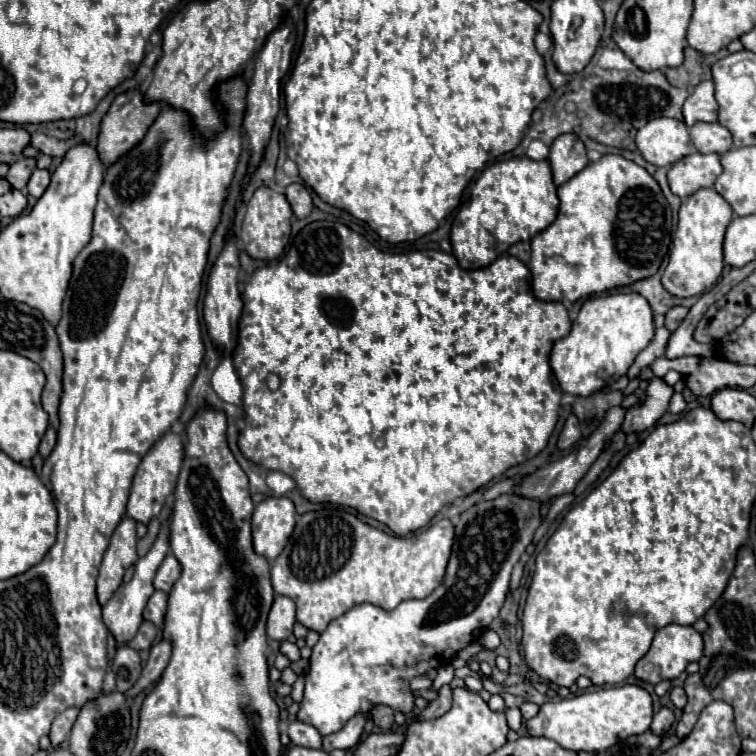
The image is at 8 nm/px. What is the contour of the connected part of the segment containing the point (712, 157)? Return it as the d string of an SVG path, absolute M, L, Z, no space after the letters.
M692 153L676 161L668 171L668 185L674 195L686 199L702 187L712 187L722 173L720 157L716 153Z

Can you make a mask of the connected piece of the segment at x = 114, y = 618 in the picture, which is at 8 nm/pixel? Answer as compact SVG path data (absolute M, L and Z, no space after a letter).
M162 529L160 535L158 535L158 539L156 539L156 543L154 543L152 549L148 551L148 555L144 555L144 557L136 563L136 569L134 569L132 579L130 579L128 583L120 585L118 591L114 593L114 597L102 607L104 623L106 623L108 631L114 635L116 643L126 643L126 641L130 641L130 639L138 633L138 629L140 629L140 625L142 625L142 609L144 609L148 597L154 593L152 577L156 575L156 569L160 567L160 561L164 559L166 551L168 551L168 529Z

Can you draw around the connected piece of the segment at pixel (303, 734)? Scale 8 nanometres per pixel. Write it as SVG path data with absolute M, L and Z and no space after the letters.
M294 721L290 723L288 729L290 741L292 745L300 745L300 747L310 747L310 749L322 749L322 735L316 727L302 723L302 721Z

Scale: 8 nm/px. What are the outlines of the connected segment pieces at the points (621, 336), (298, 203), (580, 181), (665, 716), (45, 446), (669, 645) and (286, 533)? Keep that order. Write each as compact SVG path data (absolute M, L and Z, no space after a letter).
M616 293L586 299L568 337L556 341L550 367L564 393L590 397L606 385L624 377L636 355L652 341L654 323L648 301L638 293Z
M292 183L292 185L286 187L284 195L286 195L286 199L288 199L288 203L290 203L290 207L292 207L292 211L294 211L294 215L298 219L304 219L304 217L310 215L310 211L312 211L312 199L310 199L310 195L308 195L308 191L306 191L304 185Z
M604 155L596 163L588 163L576 177L558 187L560 209L556 221L532 239L532 291L542 301L578 301L610 289L626 287L634 281L652 277L670 245L672 213L666 197L652 175L624 159L622 155Z
M662 707L662 709L654 715L650 729L652 729L656 735L664 735L664 733L674 725L674 721L676 721L674 711L668 709L668 707Z
M50 427L48 431L46 431L46 435L44 435L44 439L42 439L42 443L40 443L40 449L38 449L38 453L40 453L40 457L42 459L46 459L50 453L52 453L52 449L54 449L54 445L56 445L56 431Z
M666 625L662 629L656 631L654 641L650 651L636 663L636 679L650 683L650 685L658 685L660 681L668 679L676 679L690 661L698 661L702 657L702 635L698 631L694 631L694 627L684 627L684 625Z
M268 497L256 505L252 515L254 551L274 561L294 529L294 505L288 497Z

